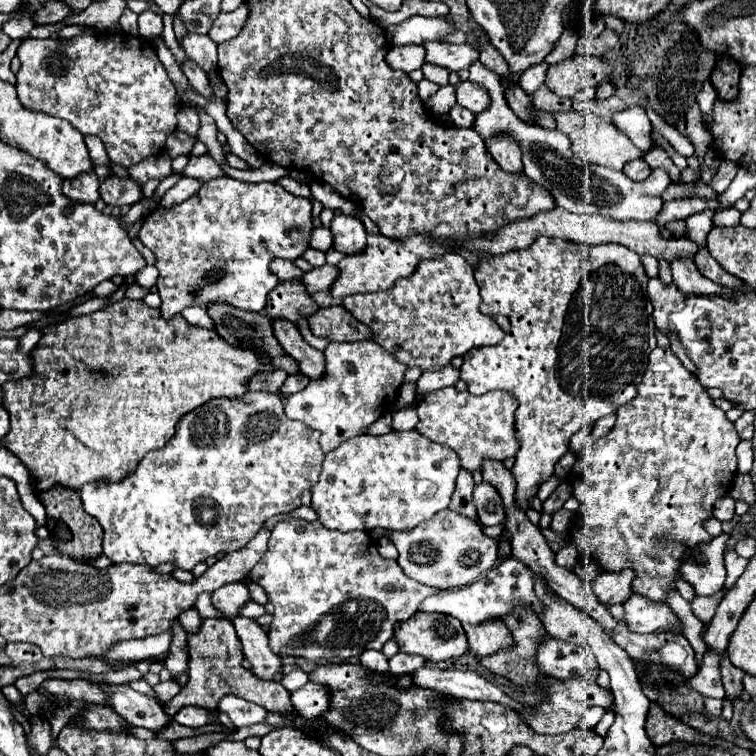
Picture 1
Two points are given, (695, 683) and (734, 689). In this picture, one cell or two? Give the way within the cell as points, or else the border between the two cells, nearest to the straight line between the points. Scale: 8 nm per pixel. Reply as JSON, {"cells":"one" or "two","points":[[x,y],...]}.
{"cells":"two","points":[[721,654],[719,668],[721,673],[721,680],[726,692],[725,699]]}

